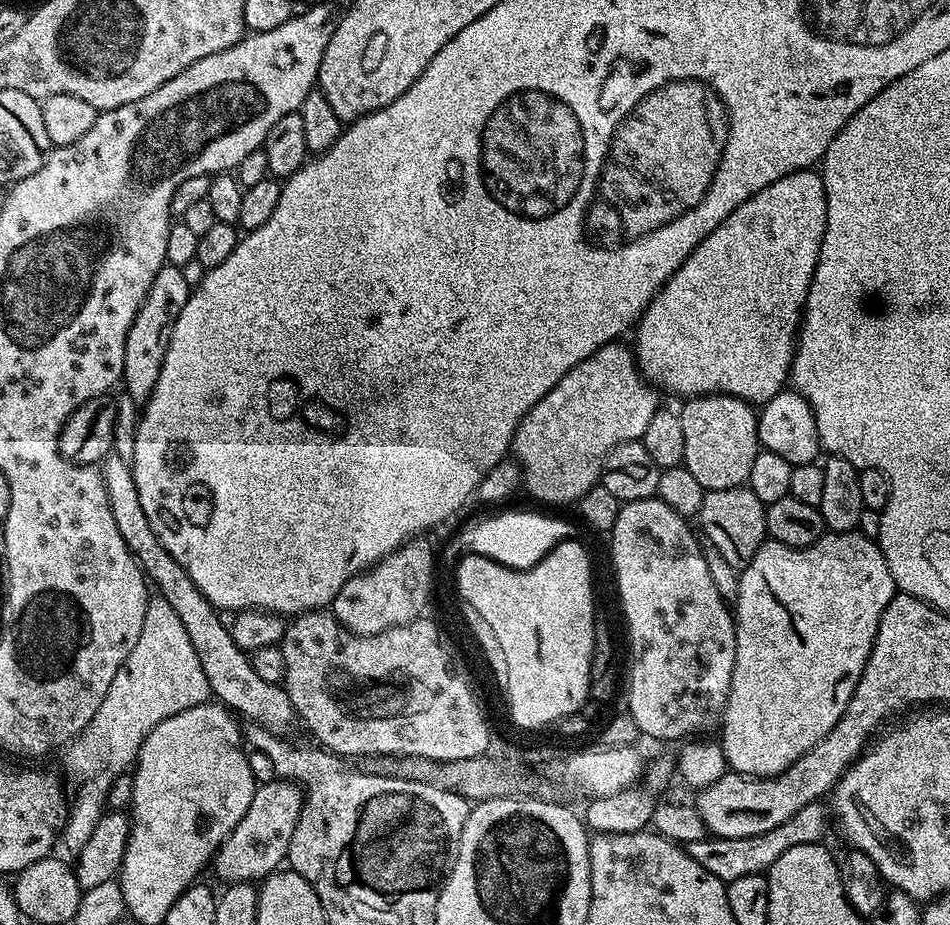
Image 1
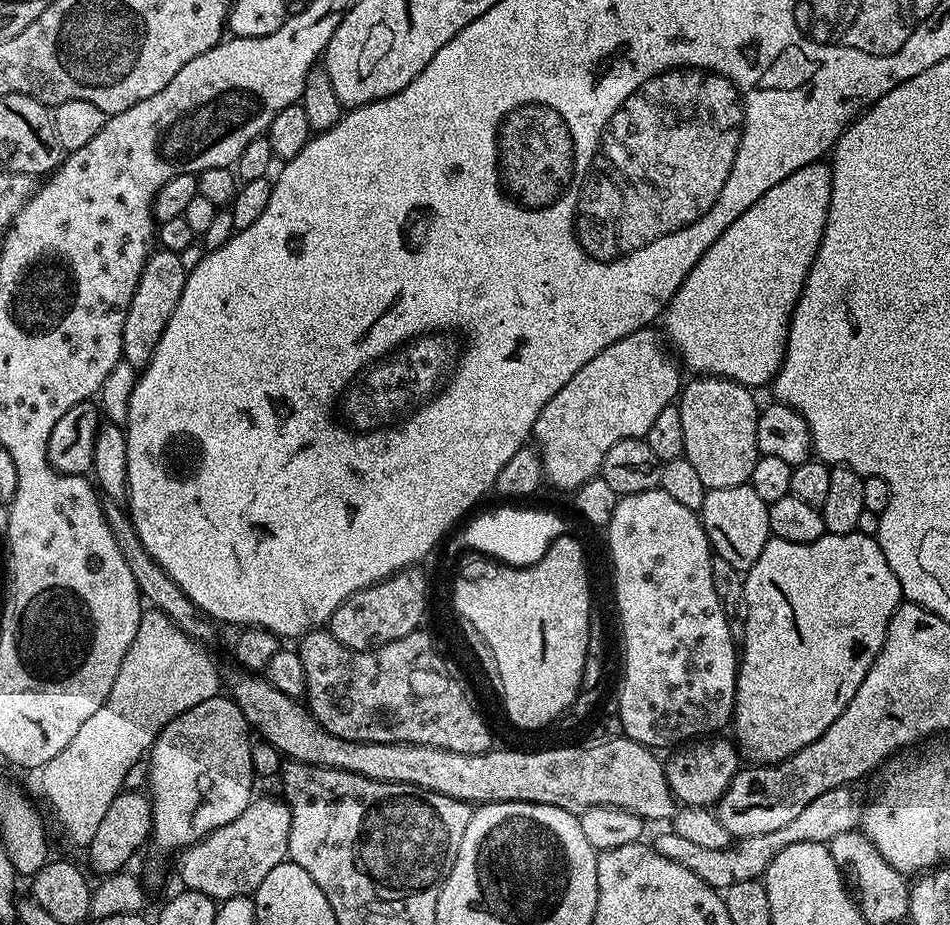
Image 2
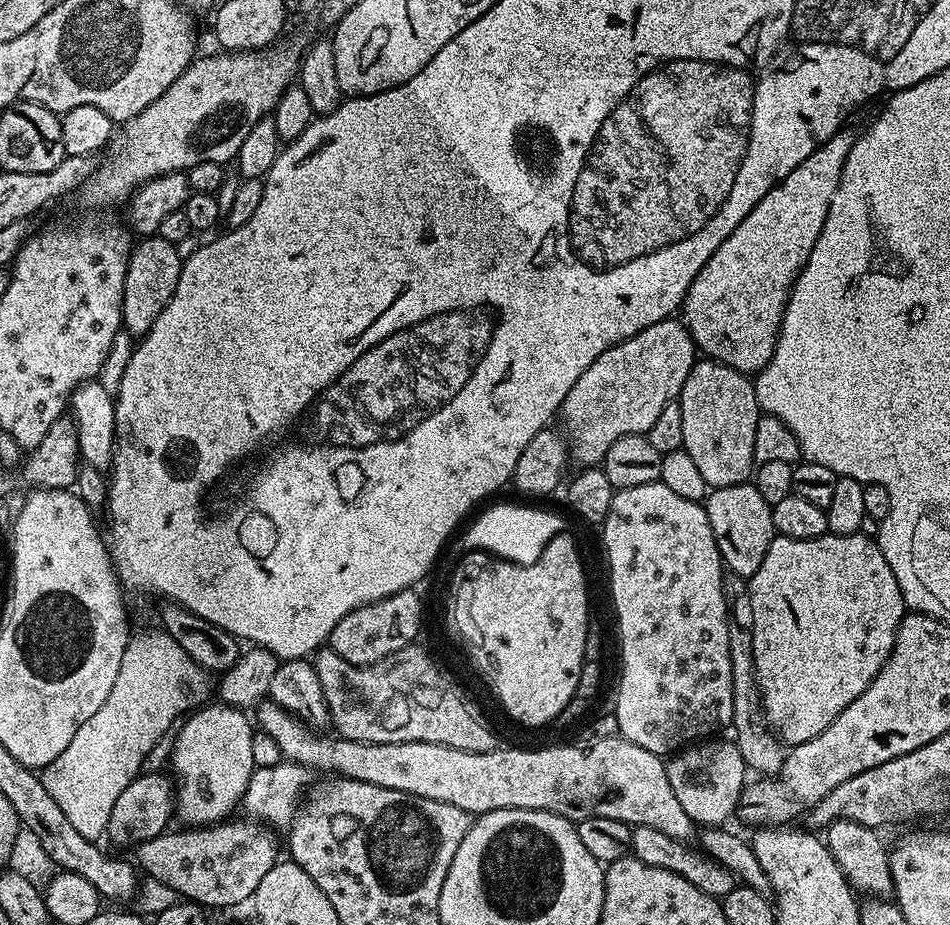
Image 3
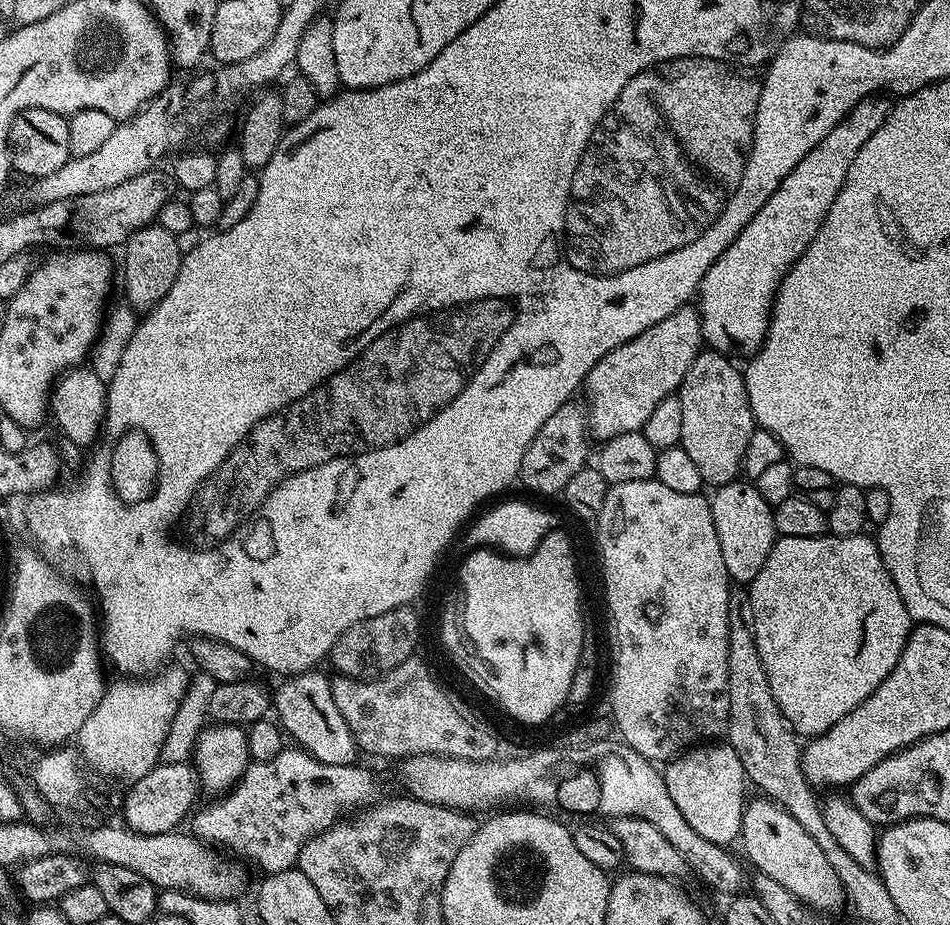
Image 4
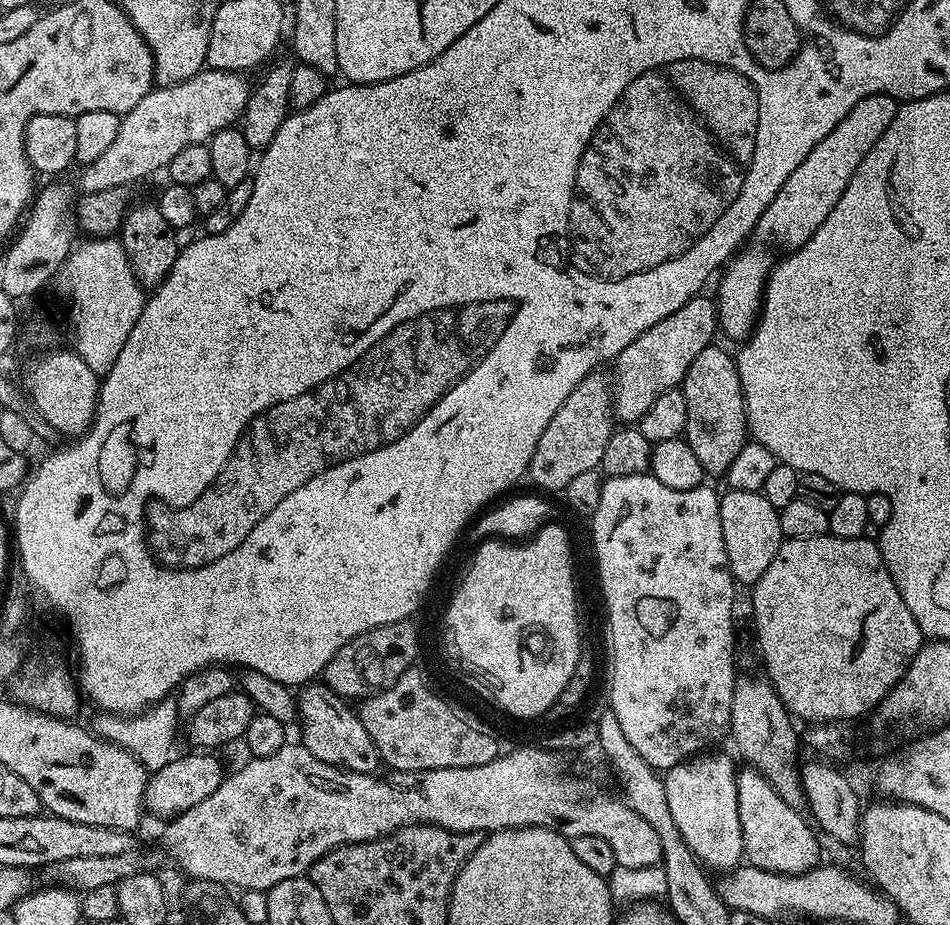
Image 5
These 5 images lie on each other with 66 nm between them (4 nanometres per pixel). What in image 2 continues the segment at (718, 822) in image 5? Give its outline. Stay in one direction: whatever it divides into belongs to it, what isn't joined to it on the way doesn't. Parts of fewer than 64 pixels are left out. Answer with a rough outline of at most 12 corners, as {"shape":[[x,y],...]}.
{"shape":[[697,738],[664,773],[673,797],[715,805],[742,764],[737,745]]}

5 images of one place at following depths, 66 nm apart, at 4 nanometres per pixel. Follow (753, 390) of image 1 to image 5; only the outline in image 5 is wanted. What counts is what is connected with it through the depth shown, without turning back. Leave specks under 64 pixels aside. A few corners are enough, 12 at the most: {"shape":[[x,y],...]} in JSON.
{"shape":[[862,98],[758,218],[719,277],[721,333],[752,335],[774,267],[838,206],[897,100]]}

